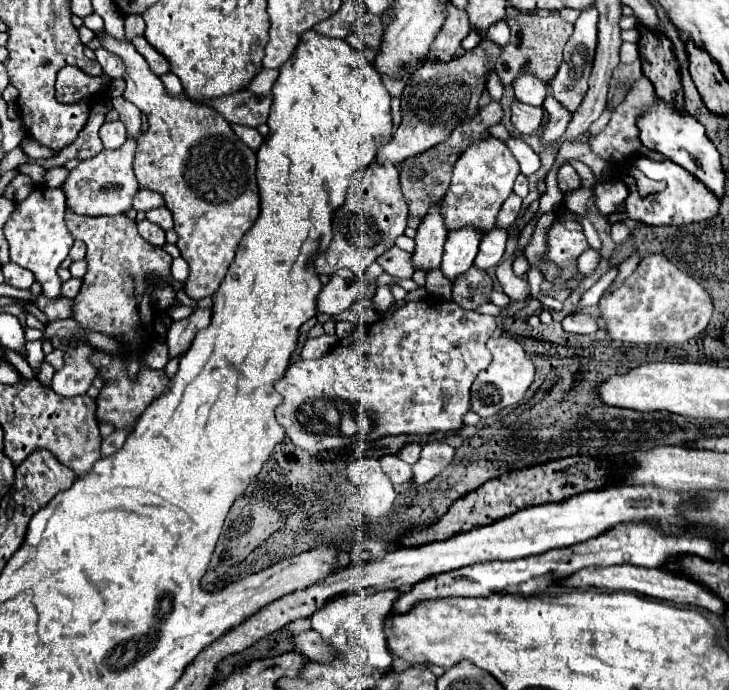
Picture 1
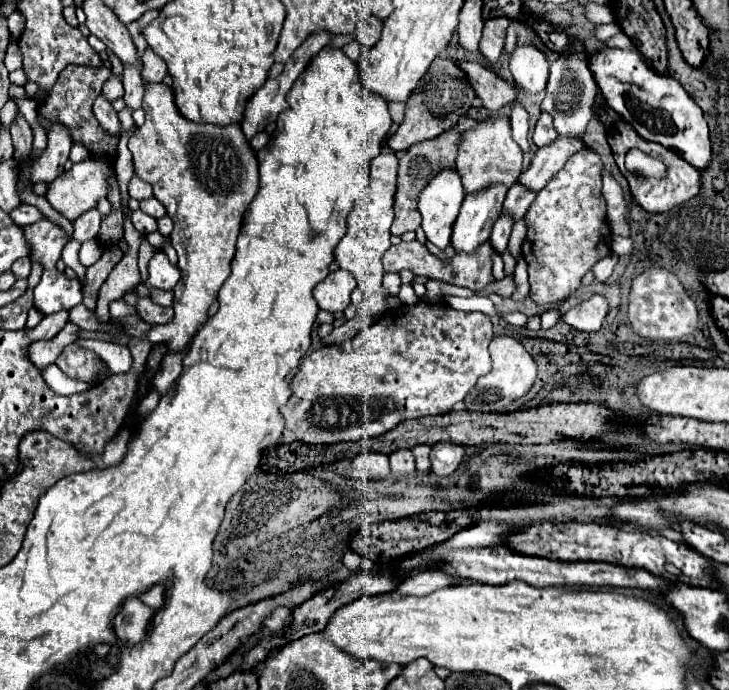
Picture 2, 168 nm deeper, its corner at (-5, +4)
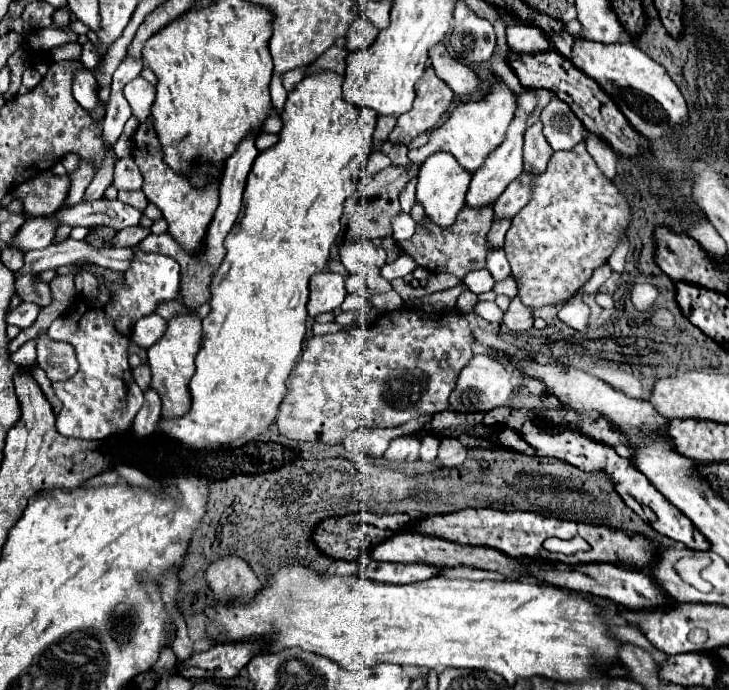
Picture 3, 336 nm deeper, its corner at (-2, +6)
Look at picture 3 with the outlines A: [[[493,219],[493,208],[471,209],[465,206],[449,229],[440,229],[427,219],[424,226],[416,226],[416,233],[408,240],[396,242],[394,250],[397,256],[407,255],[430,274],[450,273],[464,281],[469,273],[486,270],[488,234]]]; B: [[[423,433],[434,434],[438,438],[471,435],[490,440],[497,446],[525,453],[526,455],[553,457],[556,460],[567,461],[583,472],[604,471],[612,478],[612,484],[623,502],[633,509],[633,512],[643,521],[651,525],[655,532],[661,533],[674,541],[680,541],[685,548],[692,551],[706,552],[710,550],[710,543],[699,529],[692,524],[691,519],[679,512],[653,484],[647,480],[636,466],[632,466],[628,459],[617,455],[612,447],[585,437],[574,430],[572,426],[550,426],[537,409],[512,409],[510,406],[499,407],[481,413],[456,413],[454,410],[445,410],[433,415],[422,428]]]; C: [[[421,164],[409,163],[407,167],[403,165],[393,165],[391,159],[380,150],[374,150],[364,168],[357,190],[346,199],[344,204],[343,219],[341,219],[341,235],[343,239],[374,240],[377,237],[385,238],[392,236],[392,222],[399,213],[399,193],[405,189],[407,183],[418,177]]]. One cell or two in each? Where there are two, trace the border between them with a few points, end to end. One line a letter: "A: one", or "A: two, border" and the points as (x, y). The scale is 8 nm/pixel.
A: one
B: one
C: two, border (392, 164), (382, 168), (372, 176), (364, 177)

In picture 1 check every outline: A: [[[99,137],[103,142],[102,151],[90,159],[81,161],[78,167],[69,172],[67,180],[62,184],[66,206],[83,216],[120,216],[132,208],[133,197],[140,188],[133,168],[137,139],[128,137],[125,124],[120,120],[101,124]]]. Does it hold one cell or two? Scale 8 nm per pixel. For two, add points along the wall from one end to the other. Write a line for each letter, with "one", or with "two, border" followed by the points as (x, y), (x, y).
A: two, border (128, 137), (117, 148), (104, 149)

